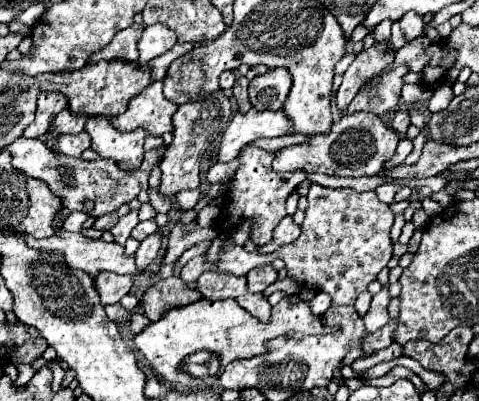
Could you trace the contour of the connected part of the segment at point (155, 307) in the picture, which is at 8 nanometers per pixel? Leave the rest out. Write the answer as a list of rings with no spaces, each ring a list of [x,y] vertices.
[[[180,277],[162,279],[142,295],[142,309],[150,321],[158,321],[170,309],[178,309],[200,301],[202,295],[190,289]]]

